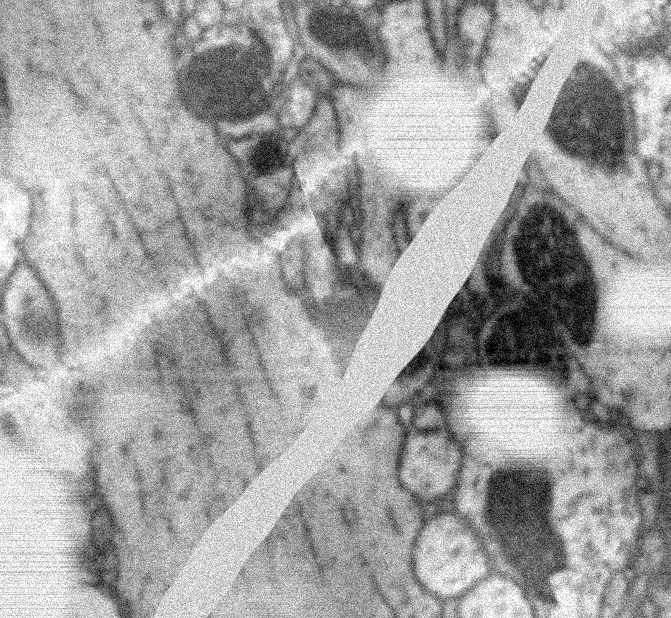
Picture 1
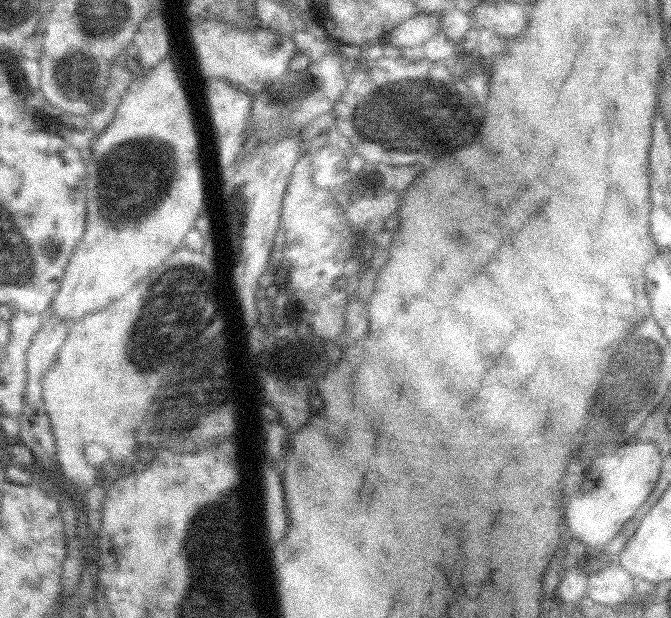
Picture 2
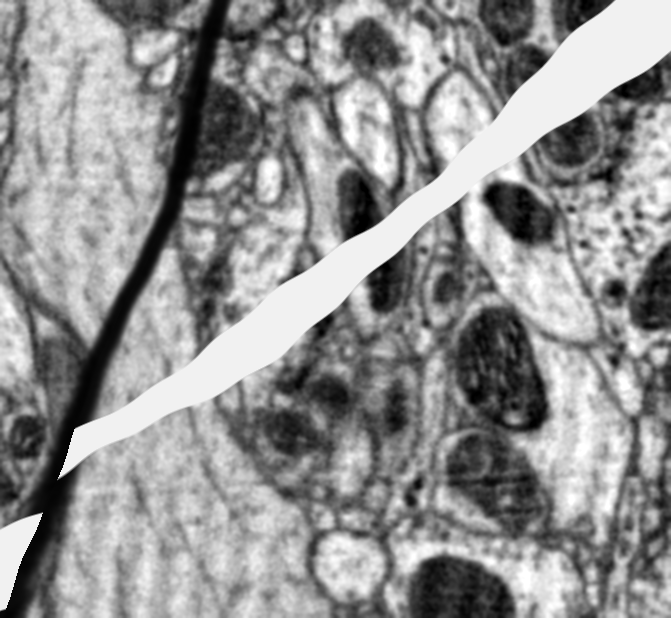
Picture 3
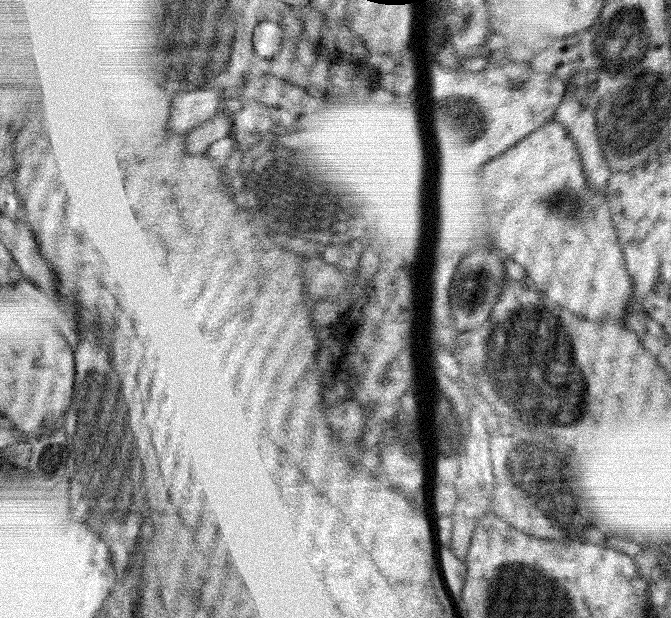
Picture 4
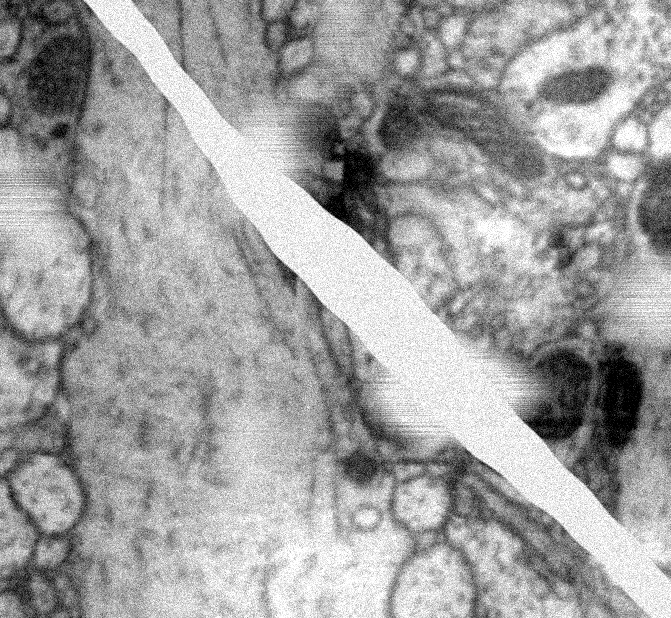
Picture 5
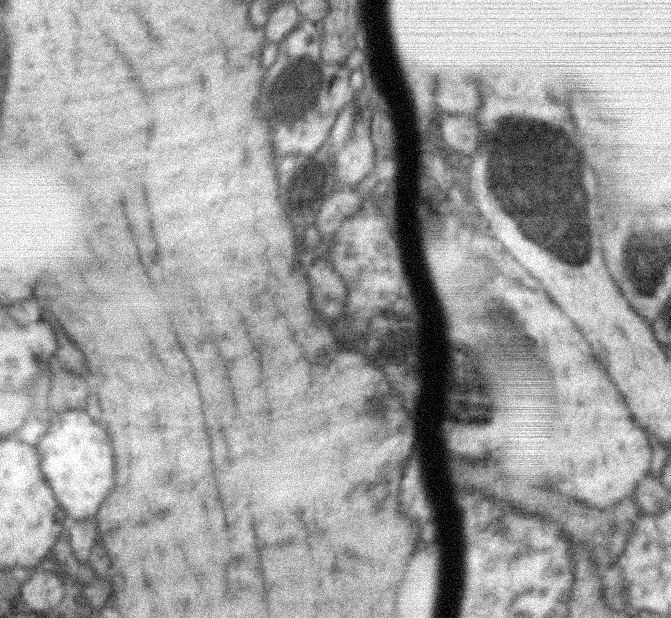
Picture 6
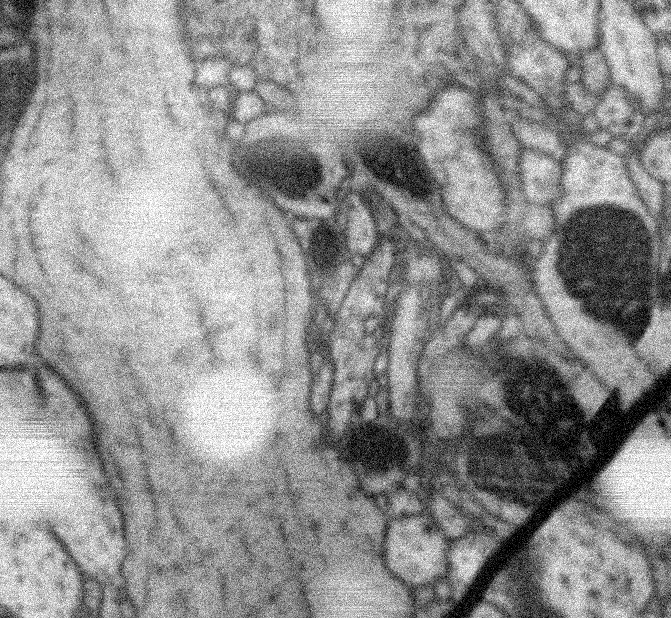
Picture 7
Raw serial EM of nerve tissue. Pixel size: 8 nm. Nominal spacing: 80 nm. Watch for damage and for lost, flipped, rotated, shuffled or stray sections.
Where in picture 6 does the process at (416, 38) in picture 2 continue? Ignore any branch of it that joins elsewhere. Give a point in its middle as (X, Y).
(308, 4)

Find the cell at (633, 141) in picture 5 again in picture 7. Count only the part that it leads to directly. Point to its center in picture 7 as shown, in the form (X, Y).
(541, 172)

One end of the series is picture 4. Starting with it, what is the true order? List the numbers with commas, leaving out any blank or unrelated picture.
4, 3, 2, 1, 7, 6, 5

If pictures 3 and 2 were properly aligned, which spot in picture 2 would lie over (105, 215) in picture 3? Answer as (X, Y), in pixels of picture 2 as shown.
(538, 210)

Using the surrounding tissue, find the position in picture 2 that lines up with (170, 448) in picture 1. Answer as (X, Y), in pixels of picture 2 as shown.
(491, 512)

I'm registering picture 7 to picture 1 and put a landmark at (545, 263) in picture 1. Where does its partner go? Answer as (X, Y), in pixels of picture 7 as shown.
(527, 399)

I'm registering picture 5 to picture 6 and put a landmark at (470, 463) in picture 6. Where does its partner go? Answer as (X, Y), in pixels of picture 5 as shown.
(526, 513)

